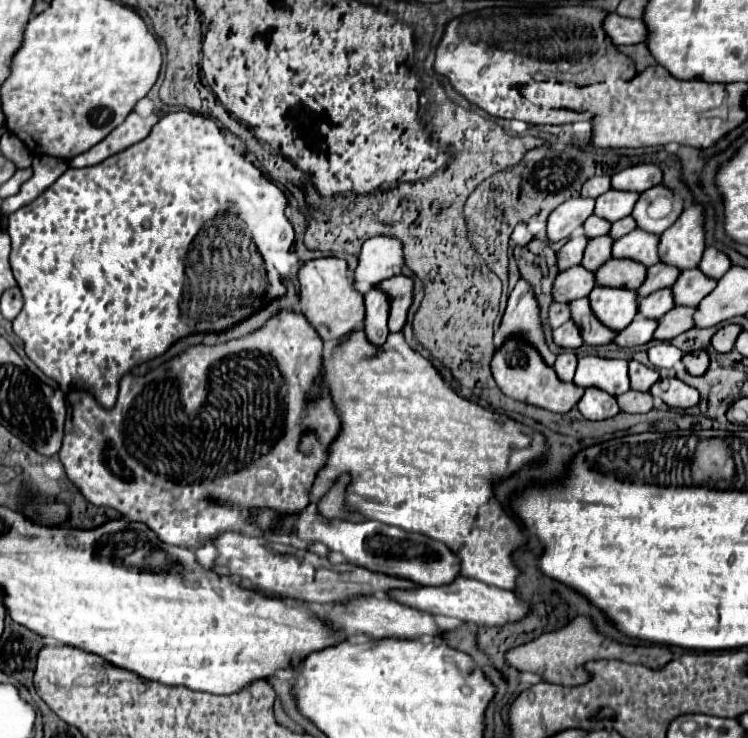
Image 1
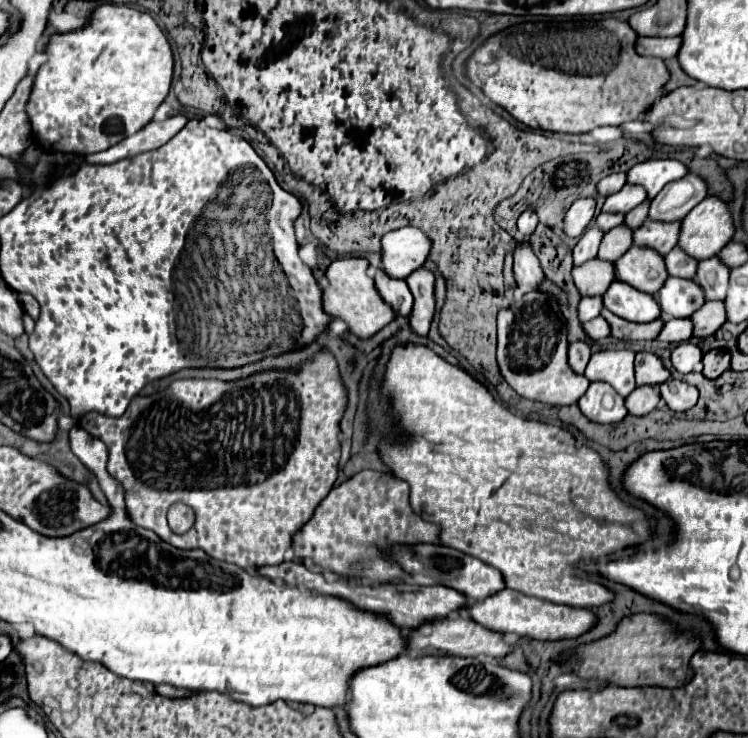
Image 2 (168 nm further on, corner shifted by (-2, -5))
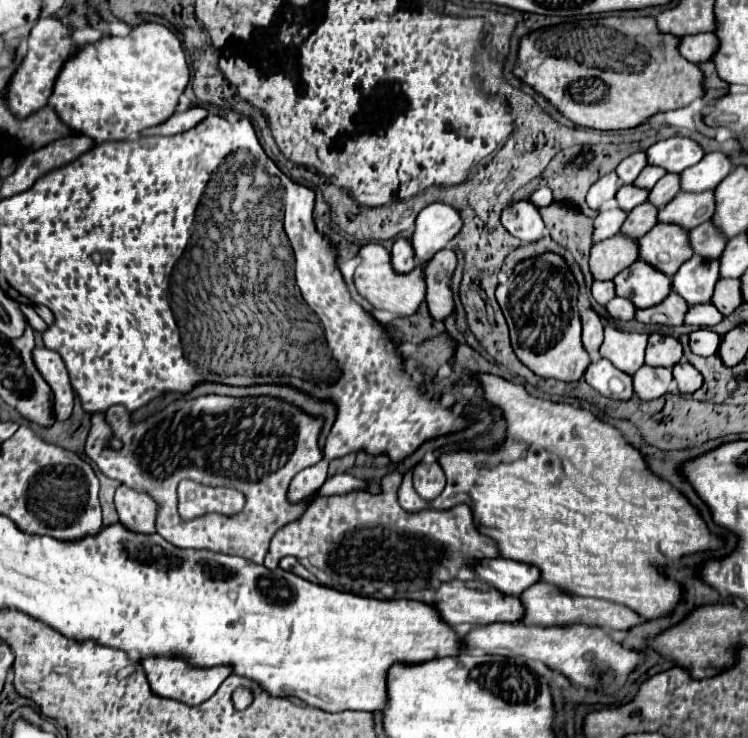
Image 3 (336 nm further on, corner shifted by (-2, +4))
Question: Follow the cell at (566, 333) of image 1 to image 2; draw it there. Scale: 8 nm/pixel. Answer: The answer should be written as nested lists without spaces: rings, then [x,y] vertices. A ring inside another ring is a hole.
[[[596,317],[588,323],[582,323],[582,329],[584,329],[586,337],[592,339],[592,341],[598,341],[598,339],[604,339],[604,337],[610,335],[610,327],[602,317]]]

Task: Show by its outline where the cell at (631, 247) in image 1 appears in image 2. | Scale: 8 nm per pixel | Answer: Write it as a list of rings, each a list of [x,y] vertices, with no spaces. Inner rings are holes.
[[[644,221],[644,225],[634,231],[634,245],[636,247],[650,247],[660,255],[666,255],[678,243],[678,223],[654,223]]]

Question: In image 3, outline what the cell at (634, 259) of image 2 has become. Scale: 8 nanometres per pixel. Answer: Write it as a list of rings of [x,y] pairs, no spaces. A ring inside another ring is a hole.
[[[660,222],[654,226],[654,230],[642,236],[638,244],[640,258],[666,272],[666,276],[674,276],[678,268],[694,256],[688,230],[678,224]]]

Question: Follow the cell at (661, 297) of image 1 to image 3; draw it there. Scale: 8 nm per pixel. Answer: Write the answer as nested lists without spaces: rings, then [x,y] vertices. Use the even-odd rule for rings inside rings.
[[[696,254],[690,258],[690,262],[684,262],[680,266],[678,274],[672,278],[672,290],[682,294],[682,298],[686,298],[690,304],[710,302],[718,278],[720,260],[706,260]]]

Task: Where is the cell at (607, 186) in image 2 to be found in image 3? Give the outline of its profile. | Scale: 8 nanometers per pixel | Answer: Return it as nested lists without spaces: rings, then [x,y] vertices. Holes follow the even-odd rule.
[[[636,152],[636,154],[628,156],[628,158],[624,158],[624,162],[618,164],[618,168],[616,168],[618,178],[620,178],[624,184],[632,184],[632,182],[638,178],[638,174],[644,170],[644,166],[648,164],[646,158],[648,158],[646,152]]]

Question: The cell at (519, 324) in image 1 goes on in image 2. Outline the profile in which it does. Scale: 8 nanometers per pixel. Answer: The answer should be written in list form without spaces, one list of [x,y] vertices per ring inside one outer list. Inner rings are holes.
[[[522,239],[522,245],[514,251],[514,277],[520,293],[540,291],[540,285],[544,281],[544,273],[534,251],[530,249],[528,239]]]

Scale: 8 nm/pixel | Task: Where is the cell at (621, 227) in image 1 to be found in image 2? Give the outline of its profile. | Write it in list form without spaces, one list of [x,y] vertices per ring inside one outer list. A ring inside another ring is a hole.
[[[642,203],[642,205],[638,205],[634,211],[630,211],[630,213],[626,215],[624,225],[626,225],[628,229],[636,231],[636,229],[646,221],[646,215],[648,215],[648,203]]]

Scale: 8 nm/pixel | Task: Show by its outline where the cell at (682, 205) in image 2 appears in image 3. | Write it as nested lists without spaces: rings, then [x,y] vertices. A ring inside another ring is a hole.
[[[708,152],[698,164],[682,172],[684,192],[702,192],[716,188],[732,170],[732,162],[722,152]]]

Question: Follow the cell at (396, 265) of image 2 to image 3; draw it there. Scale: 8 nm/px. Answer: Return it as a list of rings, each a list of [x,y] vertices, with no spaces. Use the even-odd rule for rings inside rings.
[[[444,202],[428,204],[416,218],[416,230],[412,234],[412,246],[418,262],[432,260],[432,256],[446,248],[446,244],[462,230],[460,212]]]

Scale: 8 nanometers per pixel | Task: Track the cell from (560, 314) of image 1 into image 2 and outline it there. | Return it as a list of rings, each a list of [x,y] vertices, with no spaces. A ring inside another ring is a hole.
[[[582,297],[578,303],[578,319],[582,323],[590,321],[600,315],[600,309],[602,309],[602,297]]]

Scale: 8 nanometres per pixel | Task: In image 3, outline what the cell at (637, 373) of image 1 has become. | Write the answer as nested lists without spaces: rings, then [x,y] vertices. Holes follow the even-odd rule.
[[[650,334],[648,348],[646,348],[646,364],[648,366],[666,366],[672,368],[682,358],[682,344],[674,336],[664,334]]]

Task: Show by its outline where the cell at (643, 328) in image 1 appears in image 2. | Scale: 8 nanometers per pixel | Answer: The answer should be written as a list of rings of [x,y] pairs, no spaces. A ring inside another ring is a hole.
[[[664,317],[664,325],[662,331],[658,333],[658,341],[664,343],[682,343],[688,341],[692,337],[692,323],[690,319],[674,319],[674,317]]]

